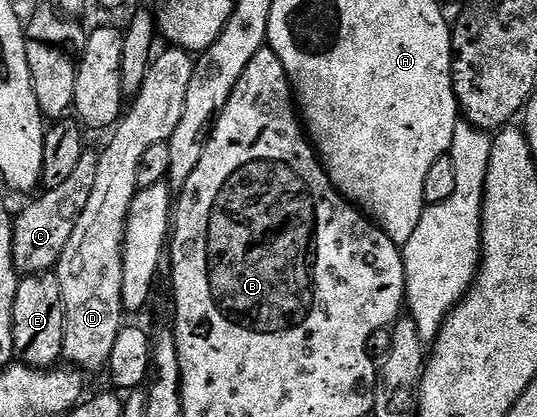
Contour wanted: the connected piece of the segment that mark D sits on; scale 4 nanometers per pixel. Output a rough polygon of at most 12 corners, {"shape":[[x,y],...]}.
{"shape":[[196,57],[151,61],[99,152],[55,277],[63,360],[103,372],[124,328],[137,166],[166,144]]}

